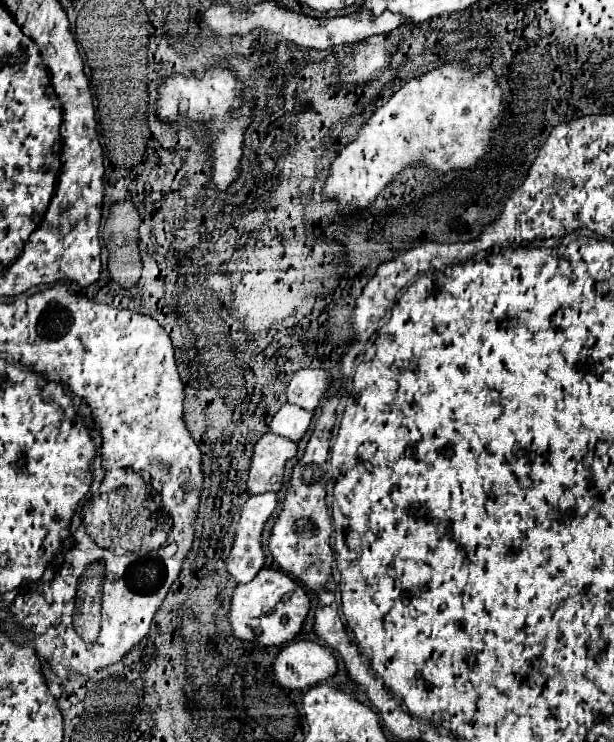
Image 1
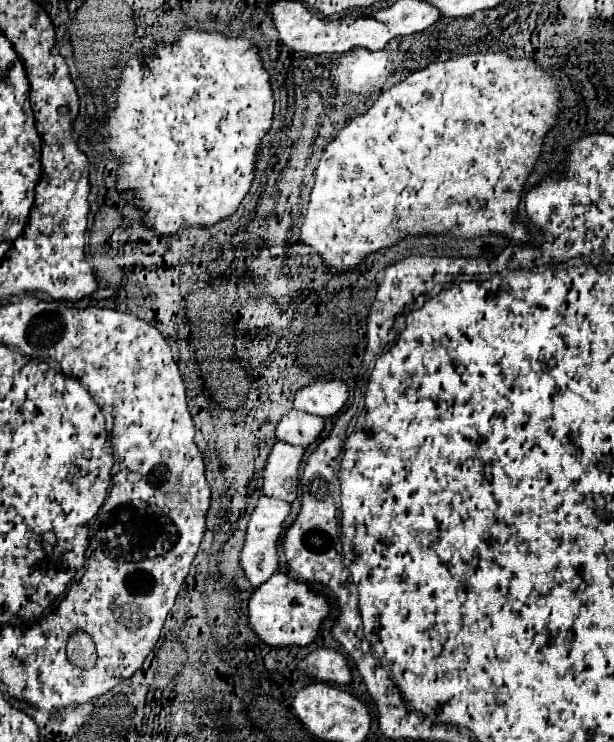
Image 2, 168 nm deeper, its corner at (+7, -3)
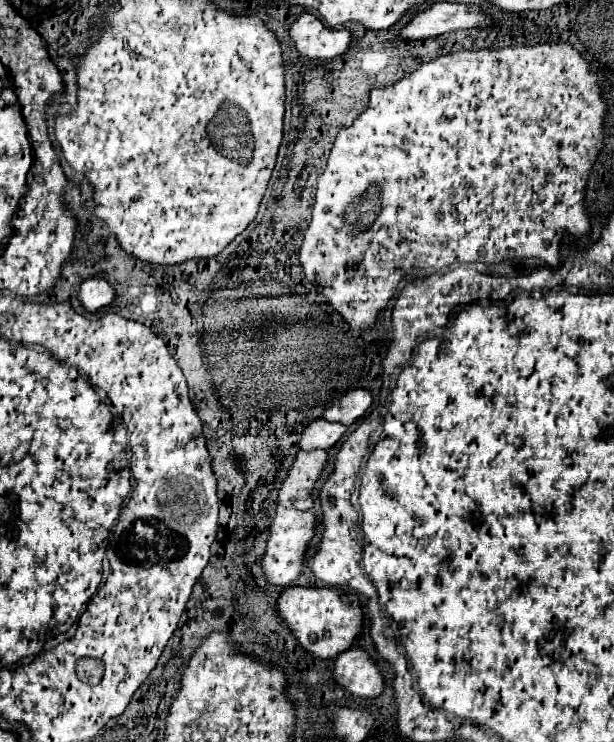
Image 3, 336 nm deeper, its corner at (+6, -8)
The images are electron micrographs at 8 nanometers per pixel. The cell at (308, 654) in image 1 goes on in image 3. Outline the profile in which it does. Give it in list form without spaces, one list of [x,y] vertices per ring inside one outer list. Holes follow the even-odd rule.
[[[353,646],[335,658],[333,676],[339,686],[361,698],[377,698],[385,690],[385,680],[379,666],[359,646]]]

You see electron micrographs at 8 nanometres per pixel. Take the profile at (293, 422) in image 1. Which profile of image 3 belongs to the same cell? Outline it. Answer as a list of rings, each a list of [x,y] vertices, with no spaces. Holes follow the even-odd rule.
[[[315,420],[301,434],[301,450],[307,450],[307,452],[309,450],[329,450],[343,438],[345,432],[347,432],[347,426],[343,424]]]

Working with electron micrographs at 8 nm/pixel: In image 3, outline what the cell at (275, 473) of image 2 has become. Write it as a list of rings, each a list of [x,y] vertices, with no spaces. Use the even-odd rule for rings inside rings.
[[[301,450],[295,456],[295,462],[287,478],[281,484],[279,504],[285,508],[311,510],[313,508],[313,500],[311,500],[313,488],[315,488],[315,482],[321,478],[325,464],[327,464],[325,450],[313,450],[313,452]]]

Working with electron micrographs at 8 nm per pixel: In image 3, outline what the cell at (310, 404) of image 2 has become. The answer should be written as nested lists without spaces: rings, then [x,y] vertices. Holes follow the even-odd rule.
[[[351,390],[345,396],[341,396],[333,406],[323,410],[323,418],[329,422],[339,422],[345,426],[351,426],[353,422],[357,422],[359,418],[363,418],[363,414],[371,408],[373,404],[373,396],[369,390]]]

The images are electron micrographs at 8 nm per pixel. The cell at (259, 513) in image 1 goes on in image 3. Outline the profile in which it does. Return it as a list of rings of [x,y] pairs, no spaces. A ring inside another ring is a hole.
[[[277,506],[277,518],[269,530],[267,552],[263,556],[263,572],[267,576],[267,582],[277,586],[289,586],[301,576],[309,542],[315,536],[315,524],[317,524],[317,518],[313,512],[299,512],[293,508]]]

